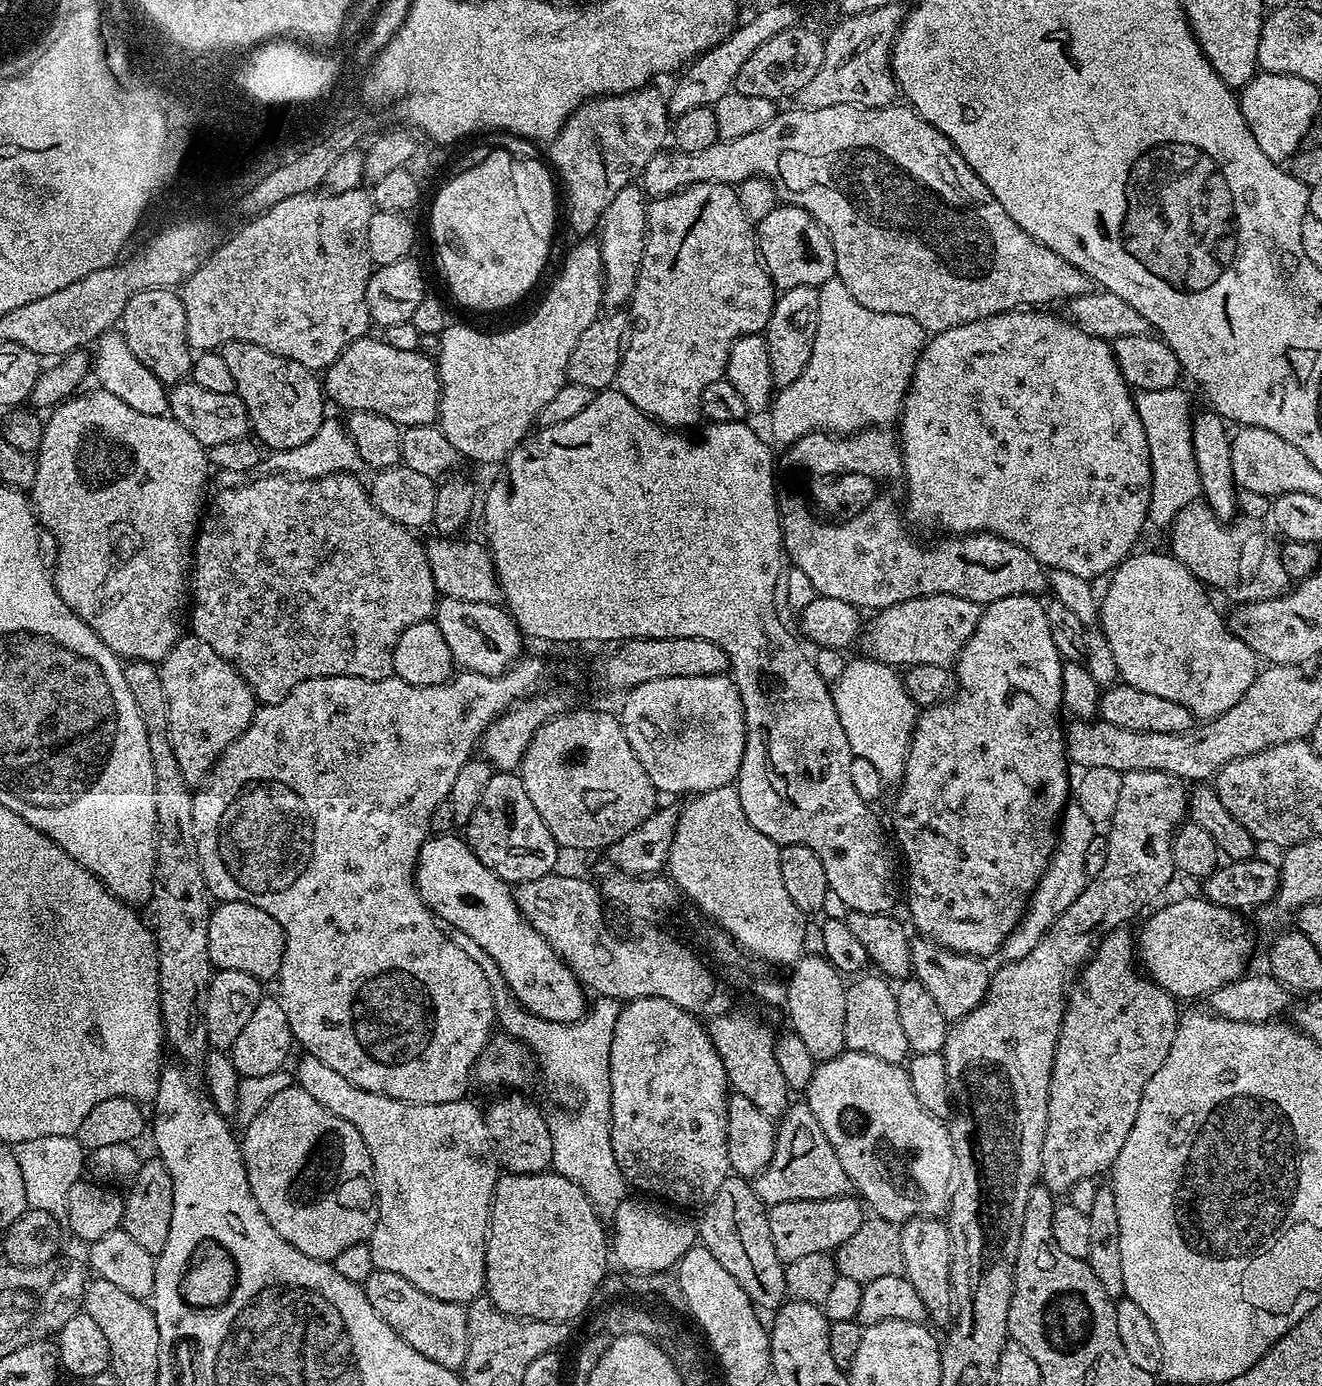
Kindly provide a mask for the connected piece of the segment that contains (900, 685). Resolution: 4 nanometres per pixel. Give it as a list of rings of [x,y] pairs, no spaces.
[[[876,664],[874,670],[876,680],[841,678],[835,681],[831,685],[832,701],[838,710],[842,730],[846,730],[846,742],[850,742],[853,757],[866,758],[878,770],[884,784],[891,786],[904,776],[918,706],[909,698],[903,679],[893,665]]]

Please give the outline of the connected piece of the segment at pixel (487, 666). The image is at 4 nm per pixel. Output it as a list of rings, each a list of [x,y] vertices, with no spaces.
[[[443,597],[437,603],[434,622],[446,640],[453,663],[463,671],[500,676],[521,659],[522,633],[516,621],[503,607]]]

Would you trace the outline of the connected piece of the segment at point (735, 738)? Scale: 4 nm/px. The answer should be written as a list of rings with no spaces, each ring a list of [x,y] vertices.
[[[731,675],[658,678],[627,689],[625,696],[618,719],[630,750],[638,754],[657,793],[709,792],[729,787],[739,776],[746,722],[740,691]]]

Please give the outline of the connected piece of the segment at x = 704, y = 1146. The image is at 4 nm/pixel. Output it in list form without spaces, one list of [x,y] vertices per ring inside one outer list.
[[[643,996],[637,1000],[629,1000],[623,1005],[618,1014],[618,1022],[614,1026],[614,1042],[610,1046],[610,1110],[612,1111],[612,1145],[614,1158],[622,1170],[625,1180],[633,1189],[641,1188],[641,1193],[657,1192],[669,1200],[667,1203],[685,1204],[688,1208],[699,1209],[708,1203],[714,1194],[718,1194],[718,1186],[730,1174],[728,1166],[728,1151],[726,1150],[726,1114],[728,1113],[728,1098],[730,1085],[728,1075],[722,1066],[722,1058],[718,1058],[718,1050],[714,1050],[712,1039],[708,1037],[708,1029],[703,1023],[696,1021],[693,1013],[674,1006],[666,998]]]

